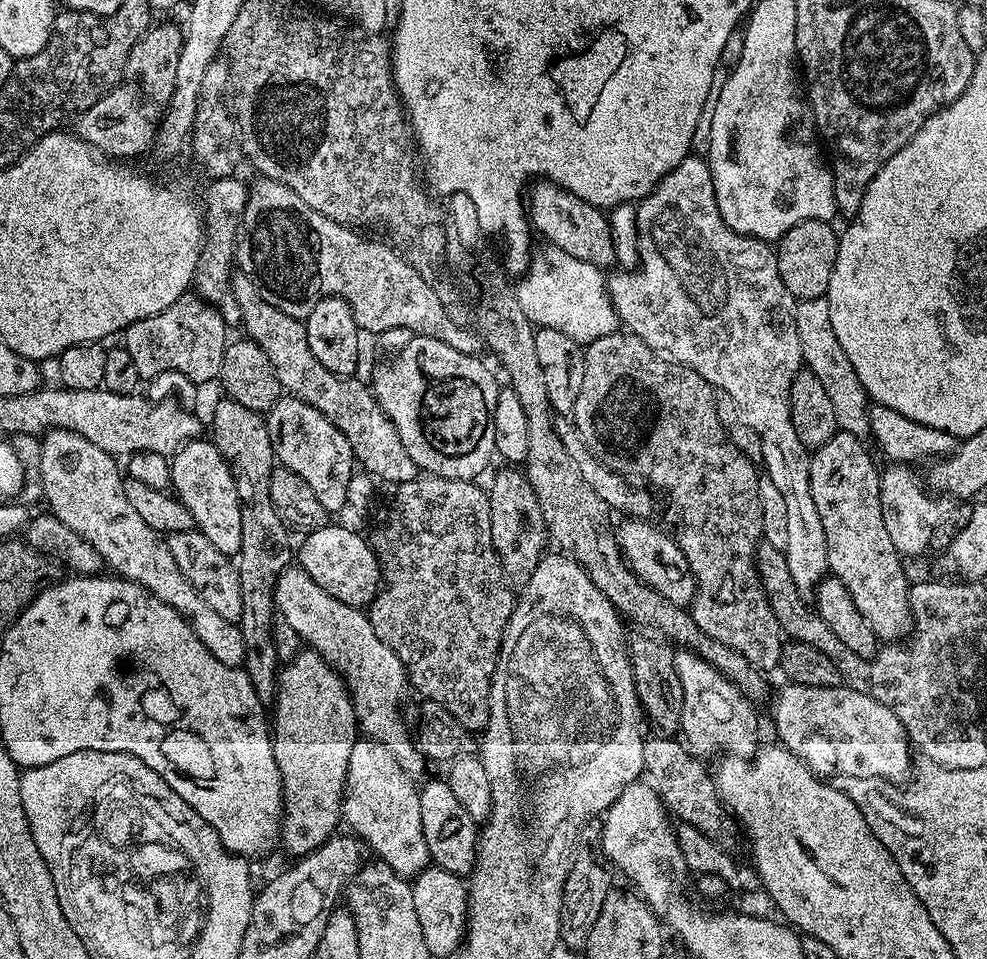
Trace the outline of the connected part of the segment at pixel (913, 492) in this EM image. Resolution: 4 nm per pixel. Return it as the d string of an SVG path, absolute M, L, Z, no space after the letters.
M889 463L880 474L880 505L882 506L882 522L886 522L886 531L890 534L890 542L900 551L901 557L916 556L919 552L928 552L930 534L934 534L934 526L942 518L940 504L926 491L925 485L912 473L911 467Z

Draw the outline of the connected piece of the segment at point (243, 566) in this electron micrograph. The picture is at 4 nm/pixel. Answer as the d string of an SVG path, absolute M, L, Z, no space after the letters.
M220 398L220 401L216 404L216 409L212 412L212 433L210 433L210 439L212 445L218 450L218 454L222 454L226 466L230 466L230 474L234 478L234 486L238 486L238 498L240 499L240 509L242 510L242 546L238 553L238 571L240 574L240 589L242 590L242 610L240 611L238 623L240 633L242 634L242 642L244 643L244 662L242 667L244 671L248 673L250 682L254 686L254 694L258 694L261 704L268 706L276 699L276 677L279 676L282 667L278 650L274 650L274 638L272 637L272 621L277 619L278 616L276 610L276 583L280 575L284 572L284 569L289 567L294 560L294 540L292 544L291 538L288 537L288 535L290 535L290 529L288 525L284 523L284 519L278 514L278 510L274 510L274 502L270 502L270 474L272 473L274 465L277 463L276 452L270 442L270 430L268 429L267 419L265 419L261 413L249 410L247 406L242 406L242 402L234 402L227 398Z

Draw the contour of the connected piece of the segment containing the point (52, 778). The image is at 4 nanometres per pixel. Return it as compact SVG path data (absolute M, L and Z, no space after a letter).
M78 750L74 754L66 754L66 758L58 758L58 762L21 771L22 810L26 810L38 850L42 850L46 860L52 860L56 868L60 868L60 827L68 818L64 816L79 818L85 815L91 798L108 787L108 778L114 778L114 782L125 780L139 788L148 788L154 780L152 771L142 762L142 758L106 750Z

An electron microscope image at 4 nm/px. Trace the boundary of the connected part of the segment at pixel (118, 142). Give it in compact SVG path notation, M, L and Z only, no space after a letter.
M121 82L115 88L111 88L90 110L86 110L81 116L75 117L75 135L85 140L101 157L124 158L120 156L136 156L153 147L156 138L157 125L152 124L148 116L144 116L144 108L140 105L142 93L135 83Z

